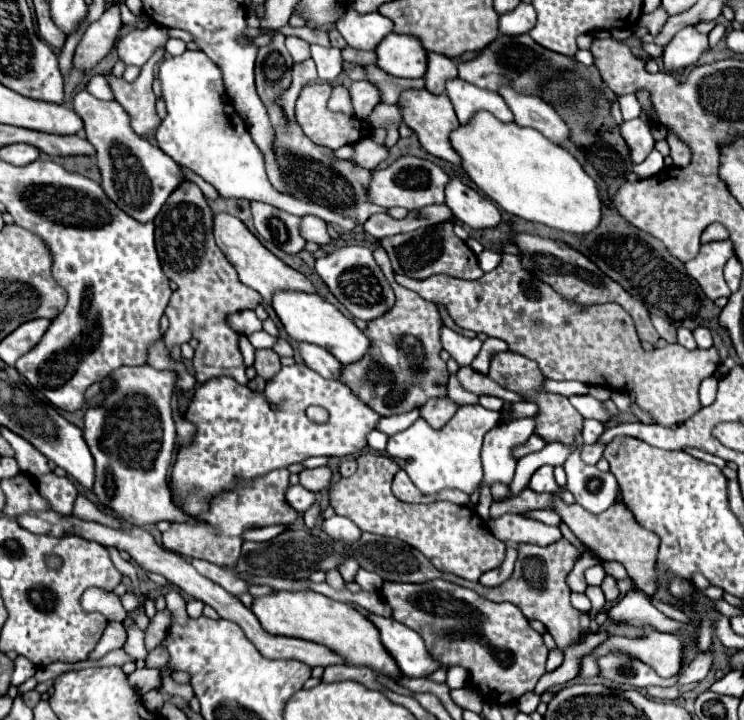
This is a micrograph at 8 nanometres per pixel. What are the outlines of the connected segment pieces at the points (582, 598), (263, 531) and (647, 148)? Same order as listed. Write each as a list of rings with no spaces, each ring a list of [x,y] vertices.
[[[572,592],[571,604],[574,608],[588,614],[590,613],[592,608],[589,598],[584,593],[580,594]]]
[[[284,524],[270,526],[270,528],[256,528],[256,530],[244,532],[244,538],[246,538],[246,540],[256,540],[256,542],[266,542],[266,540],[272,540],[272,538],[276,538],[278,534],[286,532],[286,530],[288,530],[288,526],[284,526]]]
[[[640,118],[624,122],[620,126],[620,134],[622,134],[624,142],[628,144],[628,150],[630,150],[634,164],[644,162],[646,156],[654,150],[654,138],[650,134],[650,126]]]

